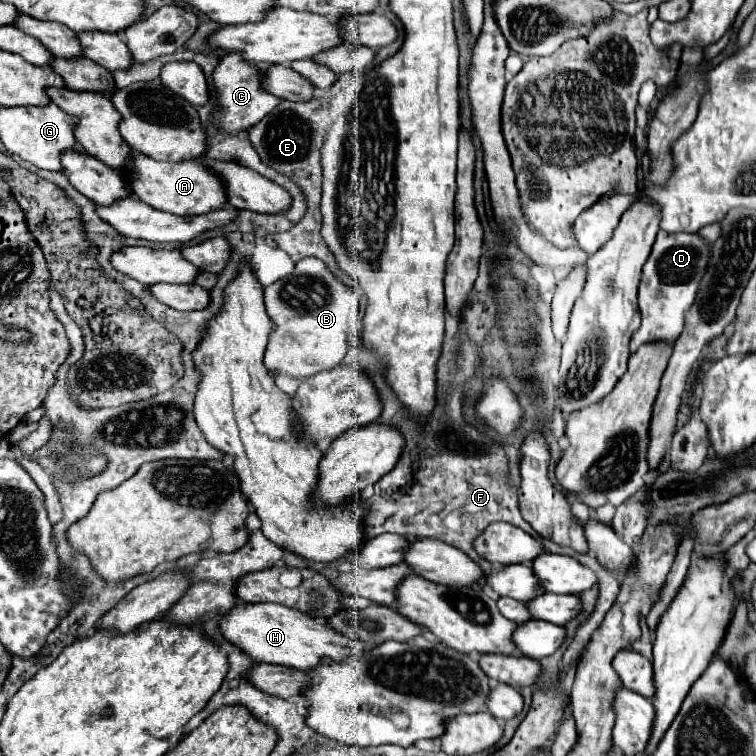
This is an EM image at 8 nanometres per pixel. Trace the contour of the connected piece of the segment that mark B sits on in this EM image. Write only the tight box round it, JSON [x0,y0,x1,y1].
[264,257,356,379]

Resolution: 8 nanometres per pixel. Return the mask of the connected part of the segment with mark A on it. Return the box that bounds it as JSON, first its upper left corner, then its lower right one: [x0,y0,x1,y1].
[126,155,226,215]

